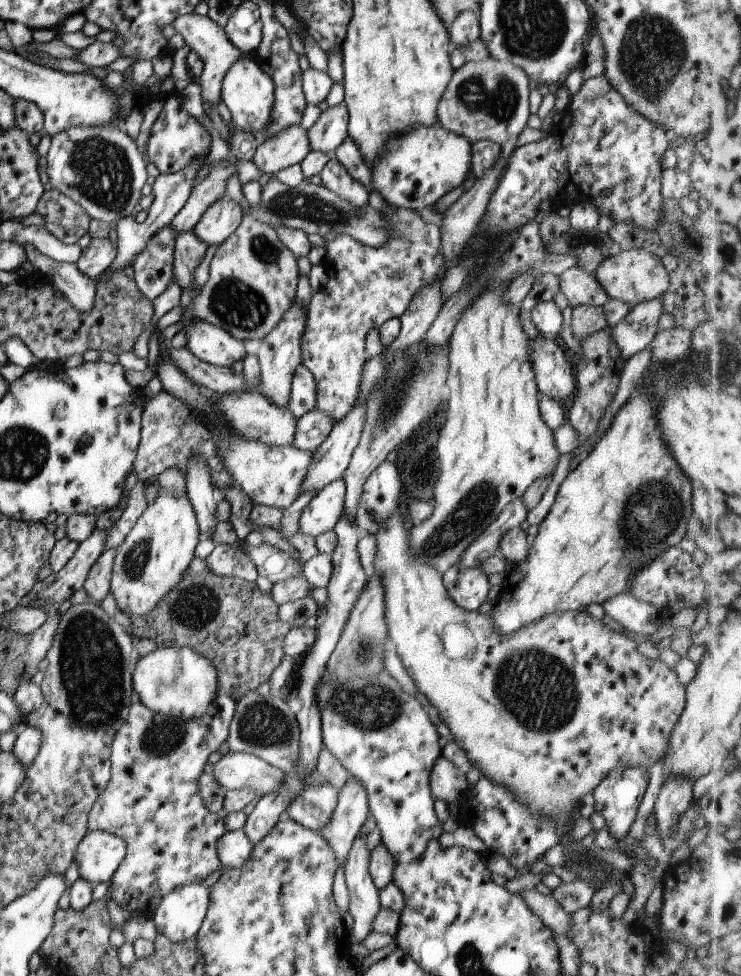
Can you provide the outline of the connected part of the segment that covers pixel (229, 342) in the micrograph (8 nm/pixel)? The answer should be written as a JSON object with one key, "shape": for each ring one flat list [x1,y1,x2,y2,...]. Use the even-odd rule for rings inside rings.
{"shape":[[198,319,185,323,187,329,187,341,185,342,185,346,192,351,192,354,194,354,196,358,220,368,232,368,236,362,244,362,244,358,248,356,244,348,243,340,238,340,238,338,232,336,223,328,214,326,214,324,210,324,205,320]]}

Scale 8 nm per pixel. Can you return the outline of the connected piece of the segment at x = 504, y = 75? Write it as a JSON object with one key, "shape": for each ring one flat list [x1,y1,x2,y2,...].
{"shape":[[491,56,482,62,466,62,460,70,454,71,442,94,438,123,448,132,465,136,472,144,488,140,502,146,527,128,528,96,532,87,526,71,510,62,494,60]]}

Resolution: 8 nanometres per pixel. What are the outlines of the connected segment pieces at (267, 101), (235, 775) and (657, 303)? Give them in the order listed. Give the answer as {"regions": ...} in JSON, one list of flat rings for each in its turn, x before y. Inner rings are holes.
{"regions":[[[244,55,230,66,223,78,221,100,231,112,231,124,240,132,254,134,272,122,272,106,276,100,274,84,252,55]],[[228,751,219,762,214,763,213,774,214,780,224,788,226,793,233,790,252,789,258,792,257,797,260,798,280,788,280,784,284,782,285,772,253,754]],[[660,299,631,307,624,320,612,327,612,338,620,348,620,356,628,358,646,349,658,332,658,322,664,312]]]}

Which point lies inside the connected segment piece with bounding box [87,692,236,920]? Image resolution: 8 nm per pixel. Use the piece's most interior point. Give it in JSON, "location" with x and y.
{"location":[152,802]}

